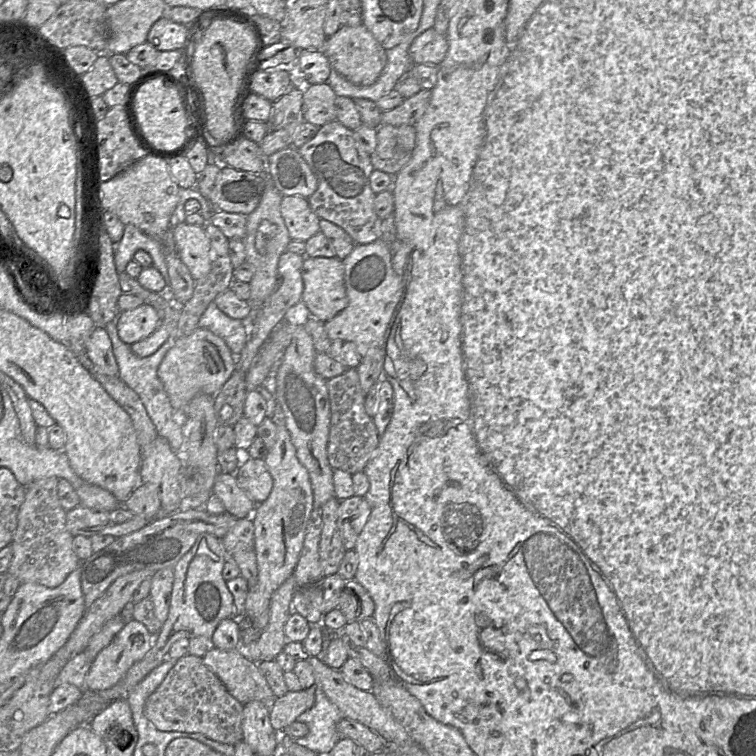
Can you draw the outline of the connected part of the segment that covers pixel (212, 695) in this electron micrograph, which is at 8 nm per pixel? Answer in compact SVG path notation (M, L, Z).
M187 654L177 661L159 687L148 697L144 707L147 719L160 731L198 733L224 744L243 740L244 705L235 699L221 680L204 664L203 658Z

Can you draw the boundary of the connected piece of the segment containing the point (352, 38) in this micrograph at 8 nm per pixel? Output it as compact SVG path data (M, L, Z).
M364 24L342 25L324 44L324 54L339 74L357 86L370 86L376 82L387 62L386 50Z

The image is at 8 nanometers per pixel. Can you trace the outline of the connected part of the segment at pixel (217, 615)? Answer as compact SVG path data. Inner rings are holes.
M208 533L201 534L191 549L174 566L174 582L170 596L168 617L158 636L154 637L151 649L140 661L132 665L125 676L113 687L94 691L100 701L114 701L126 699L130 692L154 668L166 658L173 643L181 638L204 636L208 639L226 618L235 615L234 598L227 588L226 580L222 576L223 567L228 560L222 539Z

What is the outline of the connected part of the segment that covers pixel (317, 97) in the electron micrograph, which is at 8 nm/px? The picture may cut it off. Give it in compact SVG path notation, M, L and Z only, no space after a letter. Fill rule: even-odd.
M301 81L300 85L303 86L302 113L305 122L321 127L322 125L335 120L335 98L337 95L331 86L327 82L319 84L304 84Z

